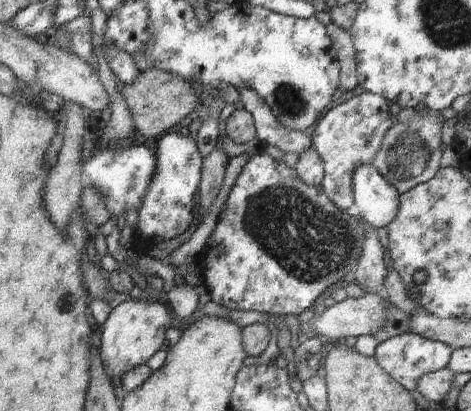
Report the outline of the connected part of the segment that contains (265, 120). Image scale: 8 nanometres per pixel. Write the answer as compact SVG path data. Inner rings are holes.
M242 87L240 100L248 113L252 114L256 135L264 146L278 147L282 153L296 154L298 157L312 147L311 137L302 131L289 129L271 112L266 102L250 87Z

